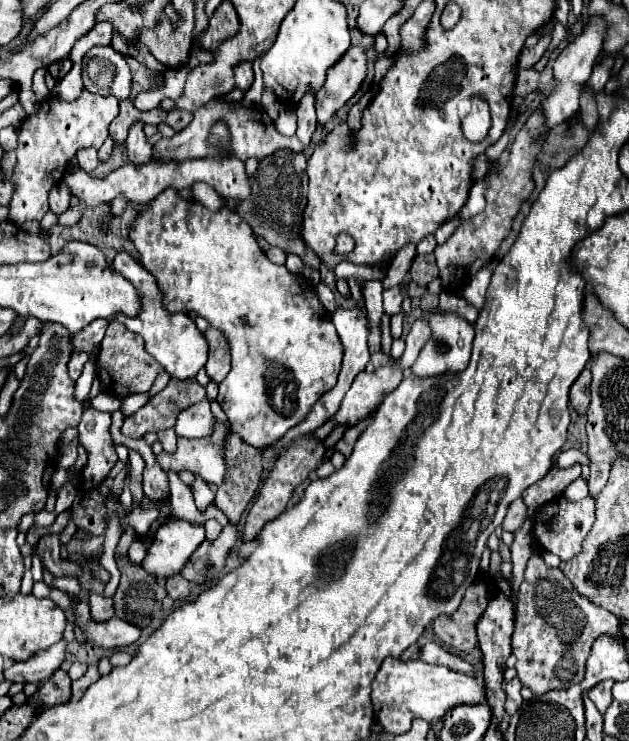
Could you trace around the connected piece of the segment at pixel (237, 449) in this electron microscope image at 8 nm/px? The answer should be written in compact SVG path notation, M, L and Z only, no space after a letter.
M228 432L224 438L224 462L226 462L226 476L216 490L214 506L220 508L230 518L232 524L236 524L258 490L262 476L262 454L254 450L250 444L246 444L236 432Z

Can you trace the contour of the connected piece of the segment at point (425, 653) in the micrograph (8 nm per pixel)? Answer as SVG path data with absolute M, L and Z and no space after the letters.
M426 642L420 648L420 660L422 662L428 662L428 664L442 664L442 666L454 668L456 672L474 672L474 666L472 664L468 664L466 660L450 654L448 650L444 650L436 642Z

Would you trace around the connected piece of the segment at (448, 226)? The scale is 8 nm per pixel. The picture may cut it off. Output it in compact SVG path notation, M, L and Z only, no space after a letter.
M454 216L454 218L446 220L446 222L436 230L436 240L438 240L438 244L442 244L444 240L448 240L448 238L452 236L452 230L458 228L458 224L460 224L460 216Z

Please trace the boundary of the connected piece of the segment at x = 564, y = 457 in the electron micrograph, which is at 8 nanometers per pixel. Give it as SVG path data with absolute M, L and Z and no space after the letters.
M570 448L570 450L564 450L564 452L558 456L556 464L562 466L562 468L572 466L572 464L588 464L588 466L590 466L590 460L588 460L588 456L586 456L582 450Z

